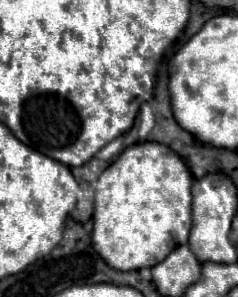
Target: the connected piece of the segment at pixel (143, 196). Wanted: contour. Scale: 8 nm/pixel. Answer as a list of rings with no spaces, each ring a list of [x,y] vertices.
[[[164,144],[128,146],[98,178],[93,199],[92,244],[116,270],[152,268],[172,248],[188,242],[192,226],[192,174],[184,160]]]

